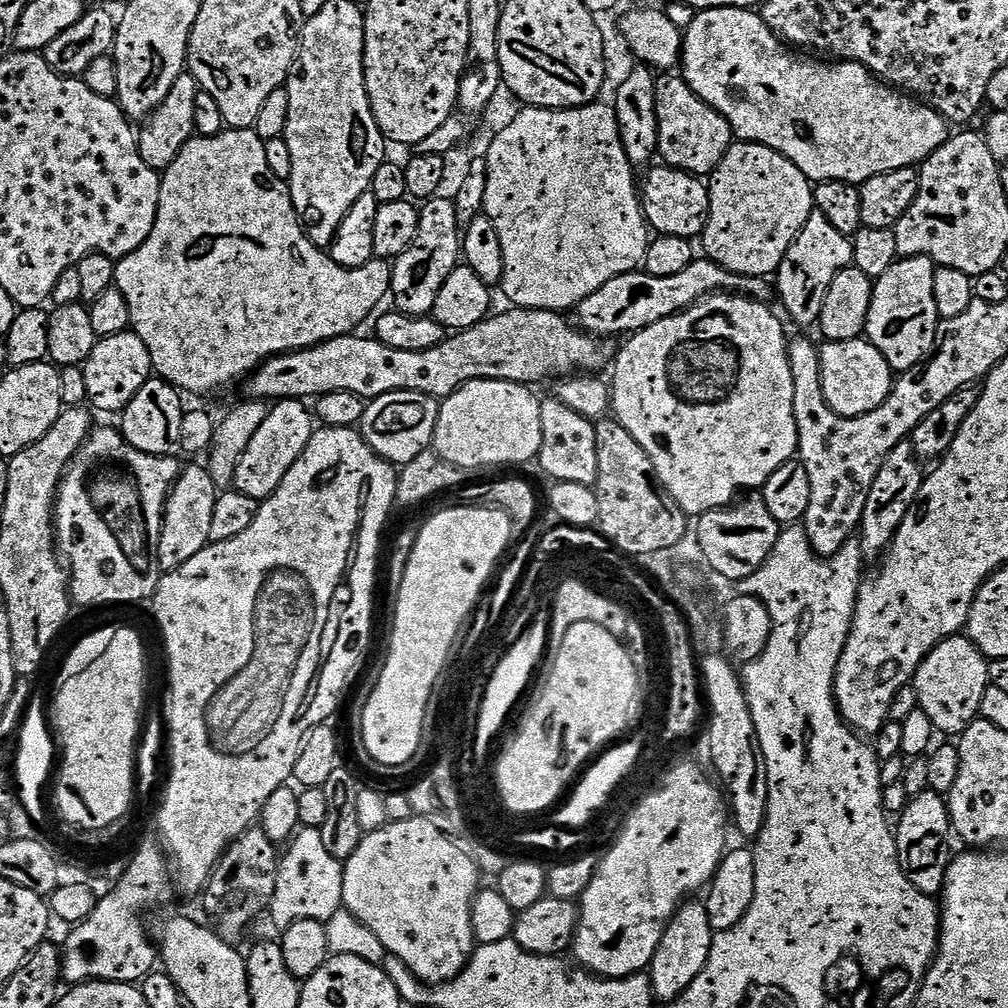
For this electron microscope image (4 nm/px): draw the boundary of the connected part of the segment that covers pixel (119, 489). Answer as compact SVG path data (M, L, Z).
M119 427L99 428L76 451L54 500L54 536L70 569L70 594L84 608L96 608L99 604L136 604L139 600L148 602L155 597L160 584L164 507L172 485L180 477L182 464L175 455L155 456L135 449L124 438L118 438Z

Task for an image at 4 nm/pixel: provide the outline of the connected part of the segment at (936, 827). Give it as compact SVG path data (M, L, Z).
M927 790L909 799L903 812L895 821L896 853L900 859L900 869L906 878L922 894L939 897L948 880L948 865L954 859L952 840L954 829L952 817L948 815L948 801L939 792Z

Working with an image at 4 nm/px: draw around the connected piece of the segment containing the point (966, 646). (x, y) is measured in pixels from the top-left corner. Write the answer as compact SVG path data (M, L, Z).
M967 635L947 636L925 660L921 662L914 677L919 709L929 716L937 733L945 732L945 737L959 738L977 719L982 706L982 694L989 686L989 661Z

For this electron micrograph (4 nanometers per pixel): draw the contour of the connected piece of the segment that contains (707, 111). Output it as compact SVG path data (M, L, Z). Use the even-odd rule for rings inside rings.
M664 74L656 81L658 110L658 156L667 167L688 172L691 176L711 177L734 143L730 122L711 108L680 74ZM676 75L676 76L672 76ZM664 159L664 160L663 160Z

